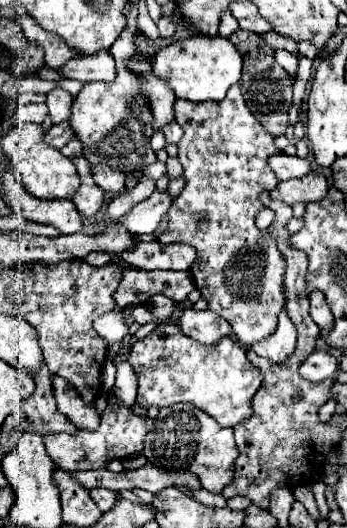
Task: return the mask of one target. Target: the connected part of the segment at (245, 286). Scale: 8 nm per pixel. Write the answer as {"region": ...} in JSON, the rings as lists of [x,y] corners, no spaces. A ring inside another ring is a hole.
{"region":[[[240,83],[232,85],[222,101],[202,101],[192,103],[186,99],[176,99],[174,105],[176,121],[184,129],[182,139],[178,141],[178,161],[184,167],[184,173],[194,173],[194,179],[186,181],[186,187],[170,205],[168,229],[160,235],[162,243],[188,243],[196,249],[196,261],[190,267],[196,289],[202,293],[202,299],[208,301],[208,309],[224,317],[234,331],[236,341],[250,347],[256,341],[272,335],[278,323],[278,315],[284,307],[282,281],[286,273],[284,255],[280,255],[278,245],[270,229],[260,231],[254,223],[258,211],[264,207],[260,203],[260,193],[268,185],[278,185],[274,171],[268,167],[268,159],[280,151],[274,145],[274,137],[254,119],[248,111]]]}

